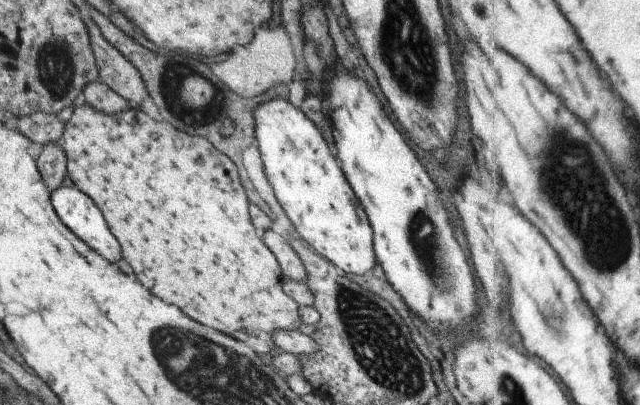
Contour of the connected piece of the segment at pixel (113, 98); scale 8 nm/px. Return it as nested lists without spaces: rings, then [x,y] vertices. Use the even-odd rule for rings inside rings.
[[[100,79],[87,83],[83,89],[83,93],[88,105],[108,115],[121,114],[121,111],[129,108],[128,101],[115,91],[112,91],[112,89]]]

